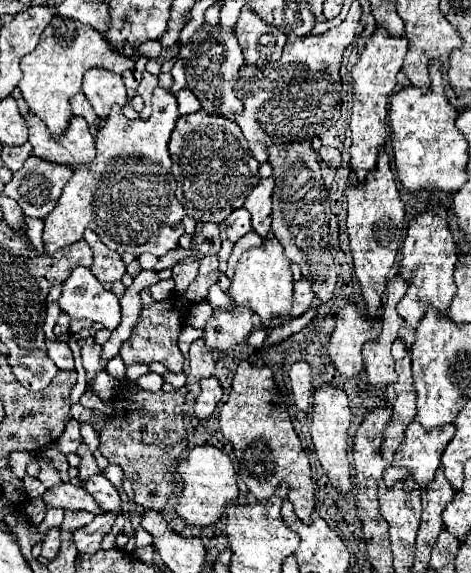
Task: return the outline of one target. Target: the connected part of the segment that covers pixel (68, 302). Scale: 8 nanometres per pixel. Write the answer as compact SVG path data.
M77 267L63 283L59 305L73 319L91 319L113 331L121 321L119 299L107 291L87 267Z

